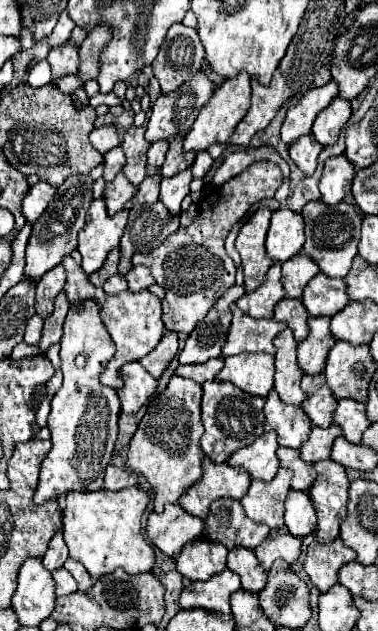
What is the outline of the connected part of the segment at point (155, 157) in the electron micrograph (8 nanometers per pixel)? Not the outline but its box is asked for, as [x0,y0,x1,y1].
[148,141,168,175]

